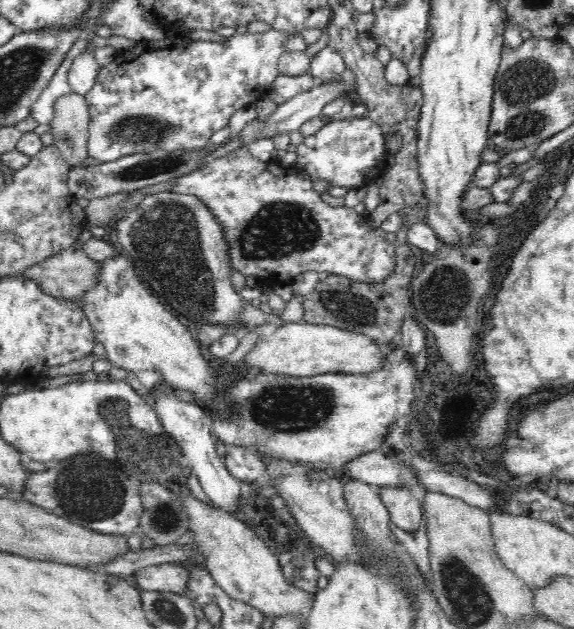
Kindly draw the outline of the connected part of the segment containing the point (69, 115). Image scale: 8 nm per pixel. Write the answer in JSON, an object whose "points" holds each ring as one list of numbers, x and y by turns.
{"points":[[71,92,57,98,55,116,49,122,48,132,53,135,53,144,72,167,85,167,83,160,89,158,89,122,90,112,85,95]]}

